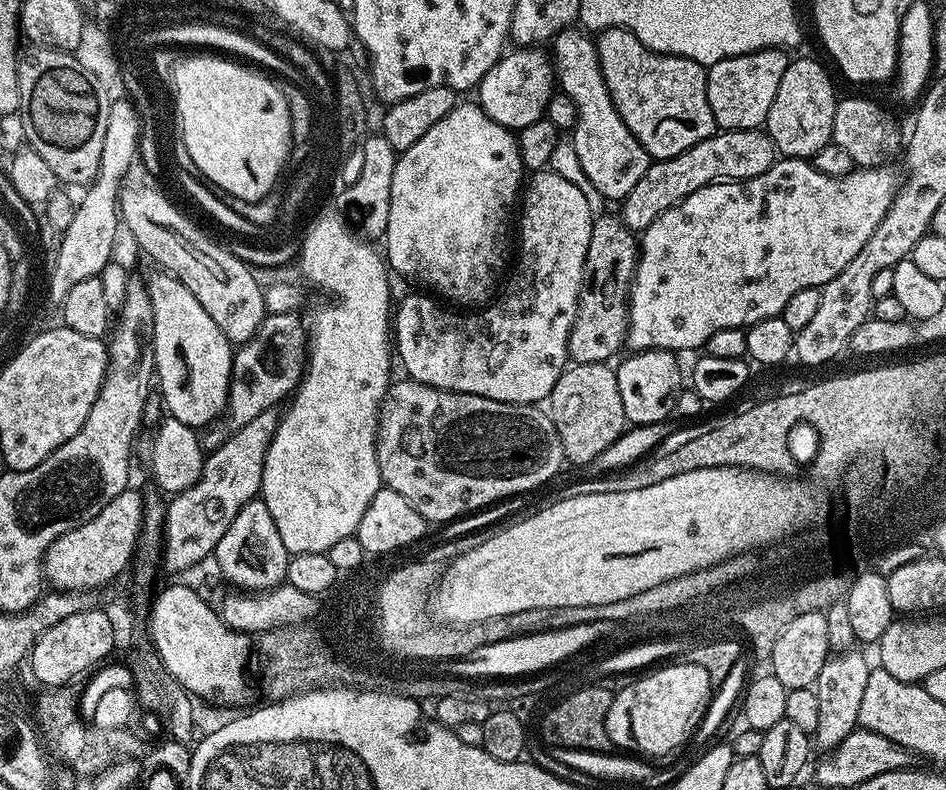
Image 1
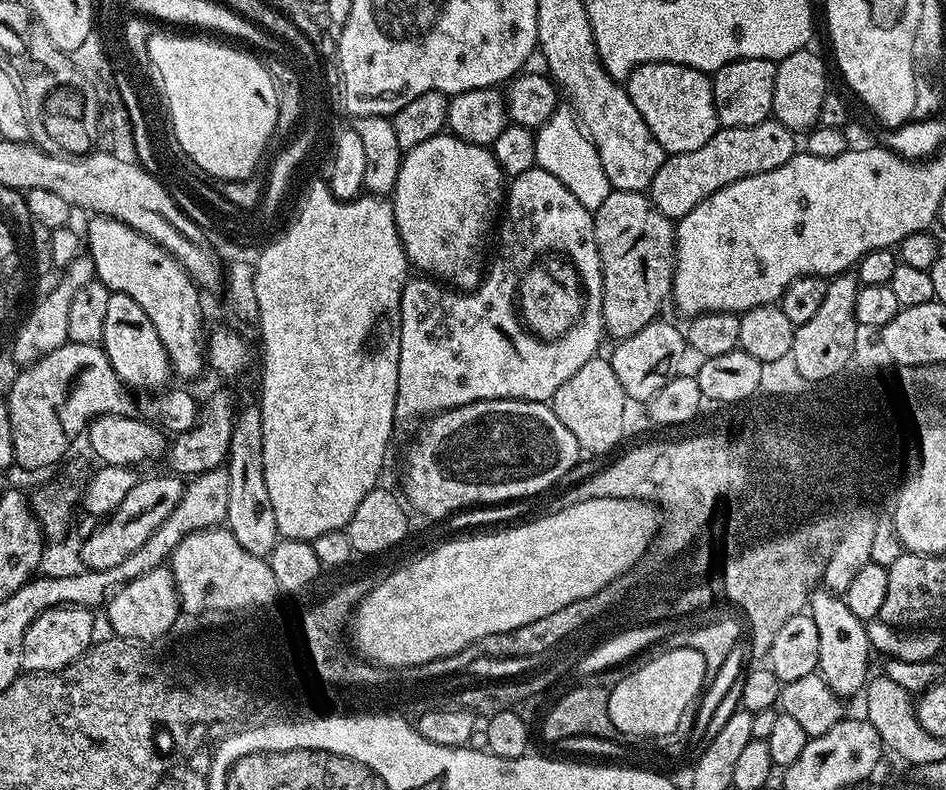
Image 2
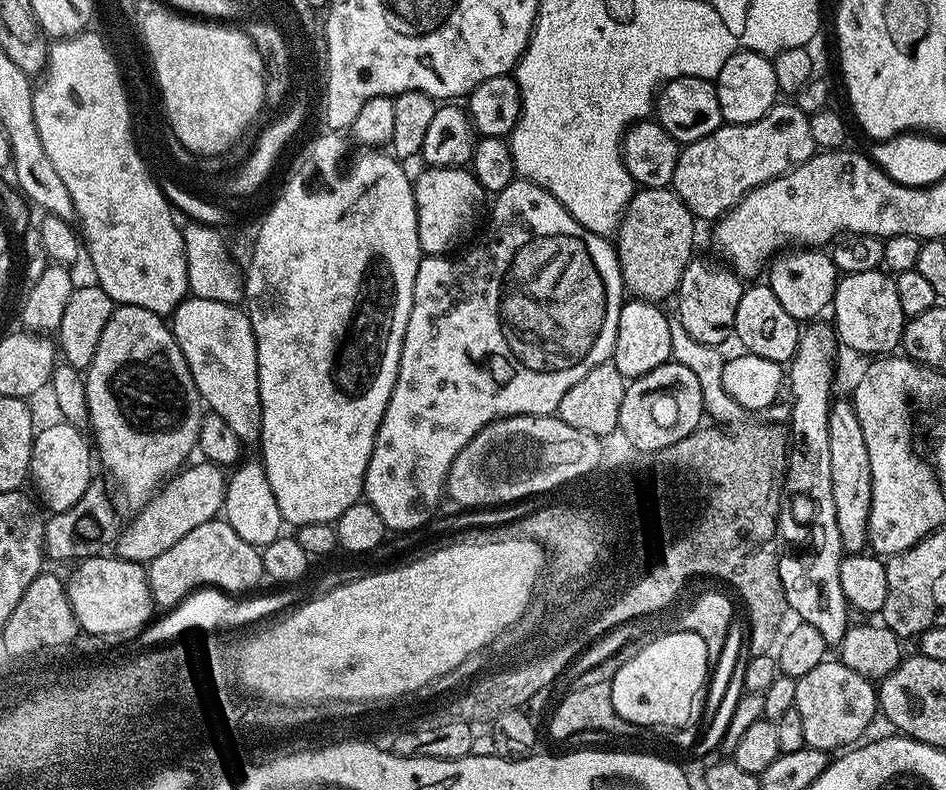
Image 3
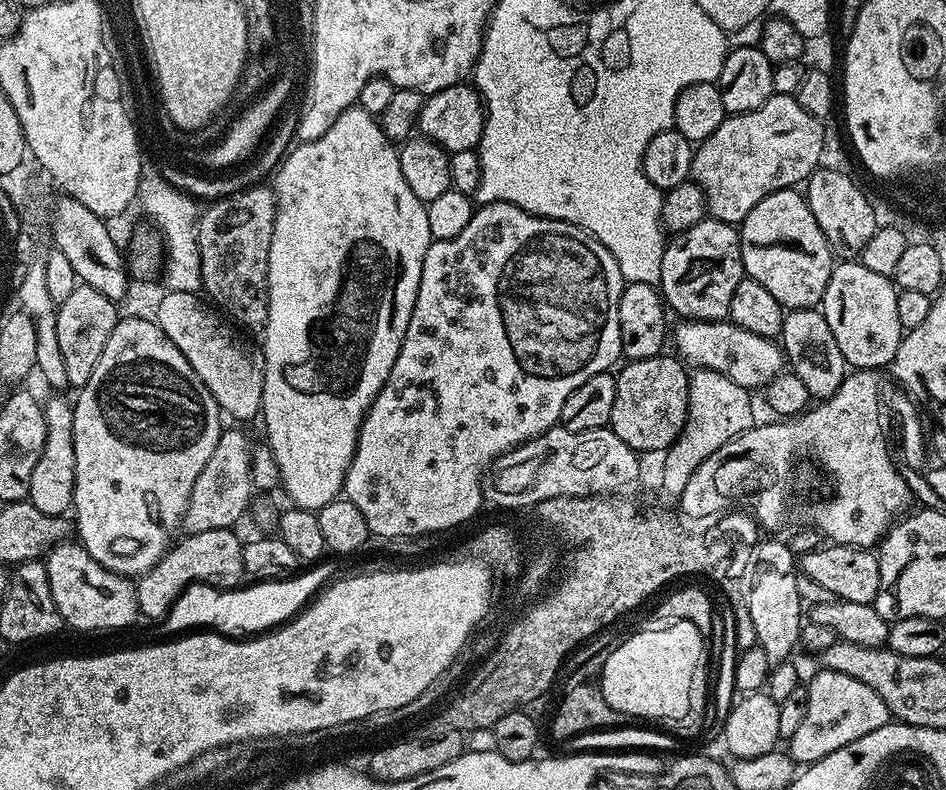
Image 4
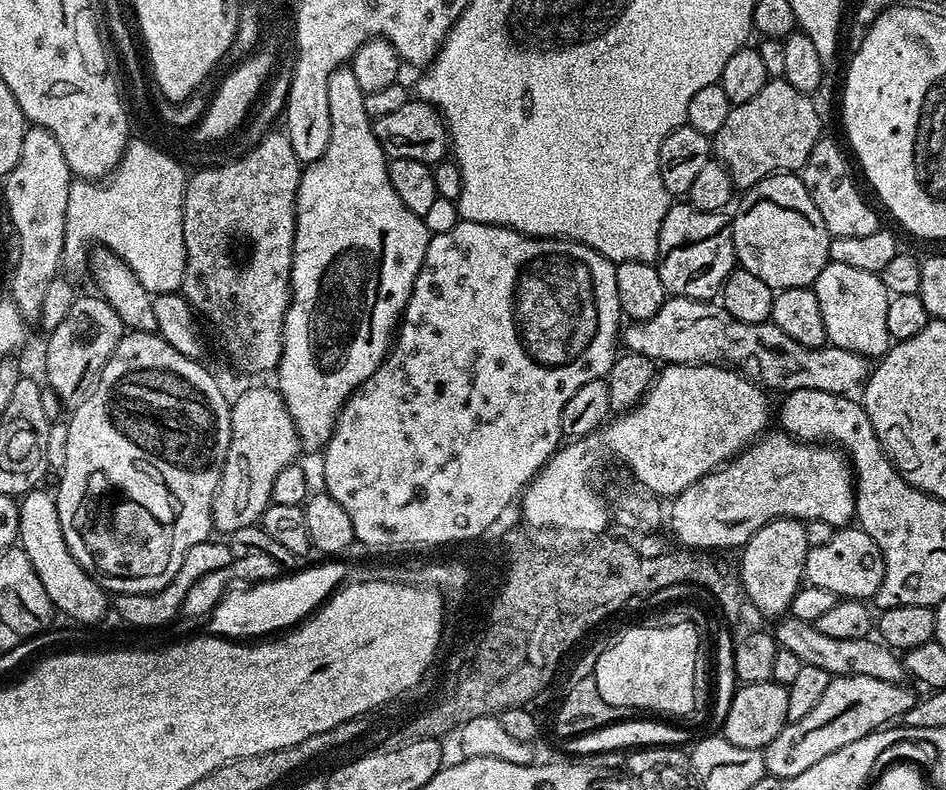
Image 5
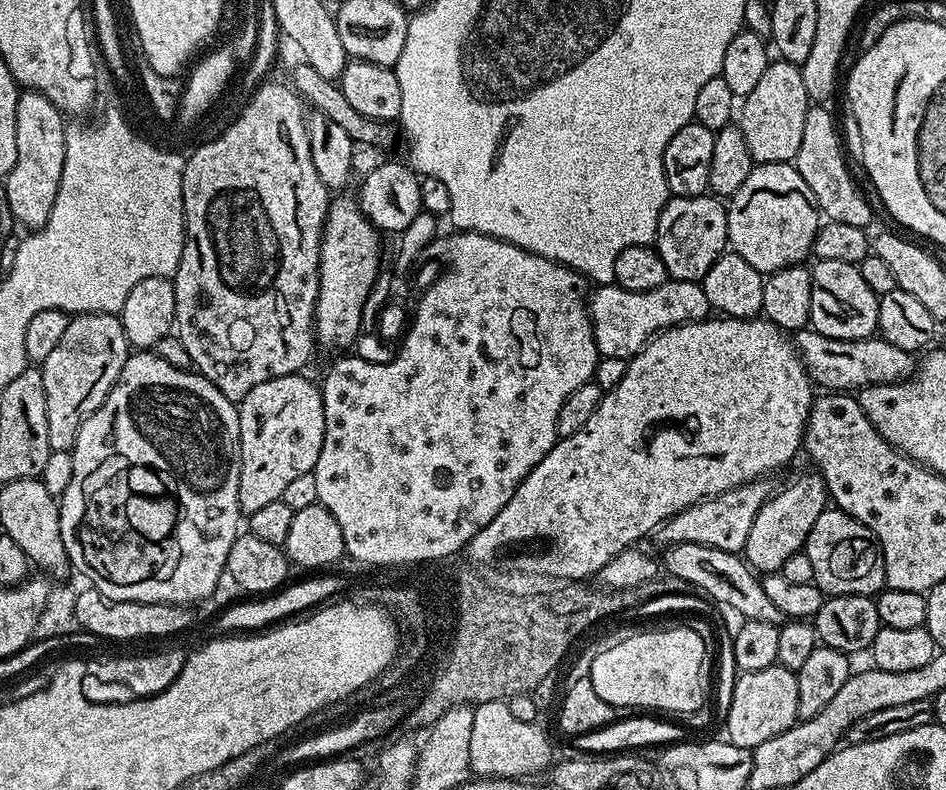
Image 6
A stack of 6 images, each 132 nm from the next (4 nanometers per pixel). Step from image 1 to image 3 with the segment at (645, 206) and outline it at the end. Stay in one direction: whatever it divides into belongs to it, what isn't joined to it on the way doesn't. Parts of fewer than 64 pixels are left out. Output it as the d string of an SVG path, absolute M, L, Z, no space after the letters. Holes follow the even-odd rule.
M778 102L758 122L750 122L749 124L721 124L718 130L706 134L706 138L698 138L693 144L685 144L681 147L678 166L674 166L674 178L670 185L672 191L678 194L680 201L692 211L692 214L696 217L697 221L704 222L704 220L709 220L709 222L715 222L719 220L720 217L725 216L727 212L743 198L743 196L750 194L750 190L754 190L758 186L762 186L766 182L778 178L784 172L795 168L796 165L801 164L802 162L806 162L813 156L817 151L817 147L814 142L814 137L810 134L810 122L808 121L808 118L809 116L804 113L795 102L788 102L788 104Z

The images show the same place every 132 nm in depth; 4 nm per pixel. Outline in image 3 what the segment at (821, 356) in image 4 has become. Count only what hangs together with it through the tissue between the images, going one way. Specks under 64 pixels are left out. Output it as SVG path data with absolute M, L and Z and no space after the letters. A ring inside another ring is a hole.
M836 398L831 401L828 410L828 441L838 534L845 553L860 554L868 548L872 479L870 478L870 454L866 454L862 426L858 422L858 414L852 409L851 399Z

